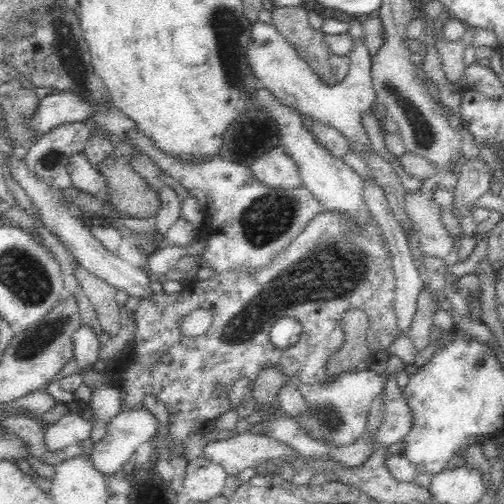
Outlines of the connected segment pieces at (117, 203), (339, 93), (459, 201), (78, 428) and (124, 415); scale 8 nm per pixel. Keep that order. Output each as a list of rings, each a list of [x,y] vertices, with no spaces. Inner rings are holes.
[[[120,152],[106,156],[97,170],[106,179],[111,206],[123,217],[150,218],[158,212],[157,191],[134,172]]]
[[[351,16],[348,34],[354,39],[354,48],[350,52],[350,70],[340,83],[334,86],[324,83],[302,60],[295,48],[276,30],[273,24],[254,21],[250,26],[252,40],[246,48],[246,57],[252,73],[260,85],[270,92],[288,108],[297,110],[300,114],[308,114],[313,120],[319,120],[342,133],[349,142],[349,150],[360,155],[362,150],[370,148],[371,143],[362,125],[362,116],[374,108],[375,90],[372,88],[371,56],[364,45],[361,17]]]
[[[474,159],[473,161],[462,160],[462,165],[460,166],[460,172],[457,175],[457,185],[455,186],[454,200],[452,202],[453,215],[458,218],[460,226],[462,226],[462,232],[464,232],[466,237],[472,237],[476,231],[477,222],[472,217],[474,207],[472,204],[476,202],[476,199],[480,196],[490,191],[491,183],[491,173],[488,169],[488,165],[479,159]]]
[[[71,408],[58,422],[45,429],[45,445],[50,452],[62,450],[67,446],[77,444],[80,440],[89,438],[92,427],[90,420],[84,420]]]
[[[146,408],[120,411],[107,424],[107,431],[102,440],[94,443],[92,452],[89,454],[91,463],[96,470],[99,470],[105,476],[122,470],[124,464],[130,460],[130,456],[136,452],[136,448],[140,444],[158,436],[158,428],[158,420]]]

